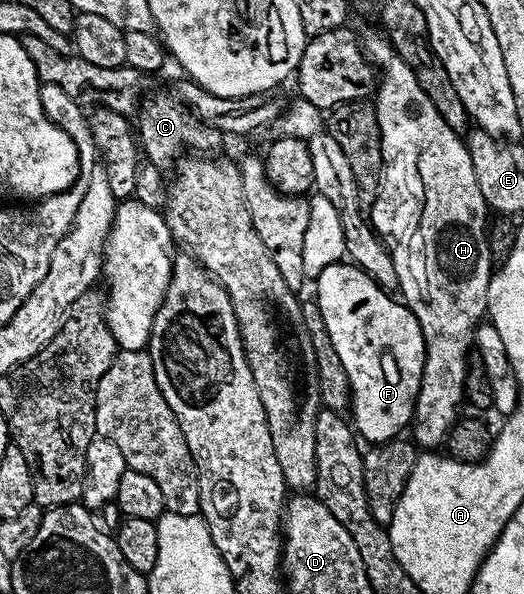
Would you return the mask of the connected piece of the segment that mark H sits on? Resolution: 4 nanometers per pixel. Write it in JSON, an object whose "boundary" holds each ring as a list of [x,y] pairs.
{"boundary":[[[374,30],[374,32],[369,32],[366,36],[363,36],[363,47],[365,55],[369,57],[370,61],[379,66],[379,87],[375,92],[375,107],[379,118],[379,126],[381,127],[381,179],[377,186],[377,194],[374,196],[371,205],[371,211],[373,211],[373,216],[371,212],[371,223],[374,232],[381,237],[385,247],[389,249],[393,256],[400,299],[413,311],[415,318],[419,322],[419,330],[423,330],[425,361],[423,362],[419,394],[413,407],[411,421],[411,433],[413,432],[413,436],[411,435],[411,440],[418,449],[437,450],[444,445],[446,438],[449,437],[449,432],[453,429],[453,425],[459,419],[457,411],[460,410],[461,404],[463,408],[463,401],[465,400],[465,365],[467,357],[475,344],[477,326],[482,323],[489,307],[489,278],[495,271],[495,261],[489,255],[487,220],[485,224],[487,205],[483,194],[479,194],[479,182],[475,182],[475,166],[471,166],[468,143],[462,139],[458,132],[451,130],[451,126],[447,126],[447,122],[443,122],[443,118],[439,118],[439,110],[435,110],[431,98],[427,98],[427,94],[423,94],[423,86],[419,86],[419,82],[415,82],[415,74],[411,74],[411,66],[407,66],[407,62],[403,62],[403,58],[399,58],[399,54],[391,46],[389,39],[380,31]]]}

